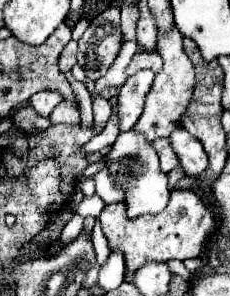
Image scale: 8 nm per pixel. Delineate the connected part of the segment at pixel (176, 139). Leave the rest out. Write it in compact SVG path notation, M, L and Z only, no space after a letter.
M175 128L175 132L169 136L173 150L177 152L177 158L185 170L187 176L199 176L207 168L207 154L201 146L201 142L191 136L185 128Z

